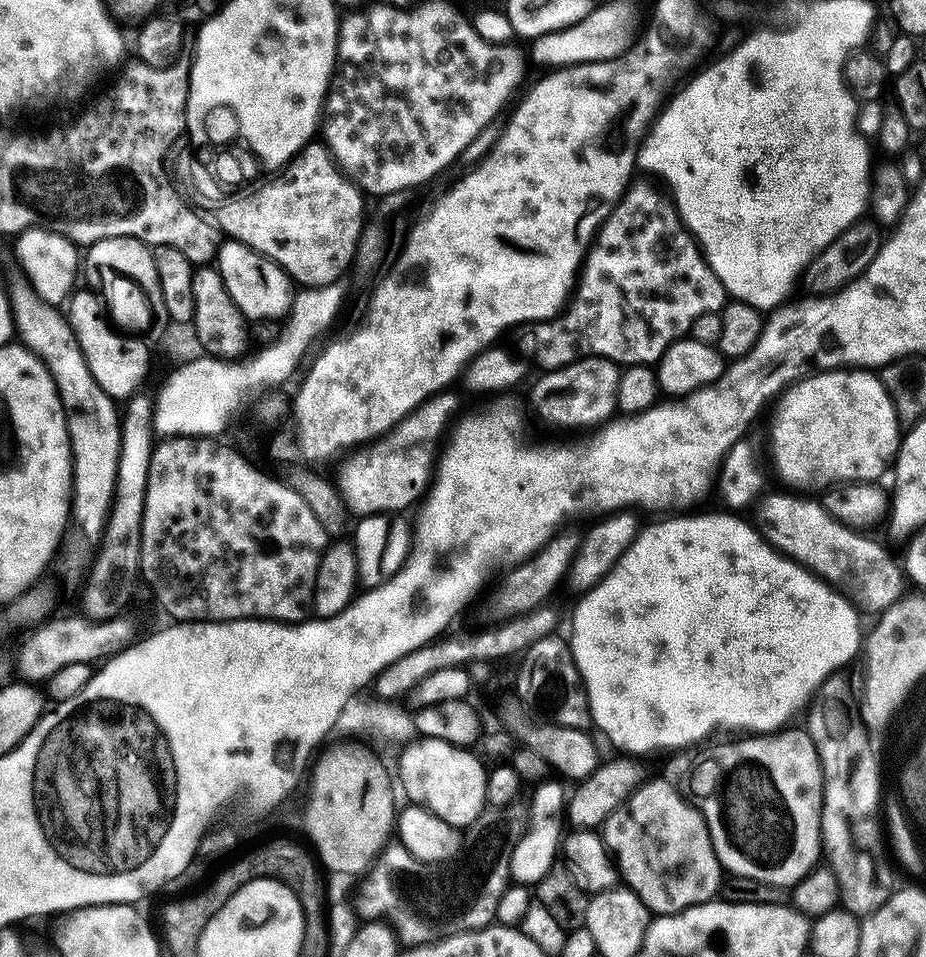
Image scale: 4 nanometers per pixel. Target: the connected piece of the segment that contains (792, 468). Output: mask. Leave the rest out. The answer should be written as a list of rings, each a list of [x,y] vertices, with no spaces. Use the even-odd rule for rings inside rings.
[[[820,370],[785,388],[778,403],[776,417],[772,420],[772,456],[781,478],[796,488],[823,489],[841,482],[876,482],[896,459],[902,425],[875,371]]]

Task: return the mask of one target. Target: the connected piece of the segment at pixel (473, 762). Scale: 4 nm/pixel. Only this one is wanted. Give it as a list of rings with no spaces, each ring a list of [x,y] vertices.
[[[416,738],[411,741],[405,747],[404,753],[400,756],[400,780],[398,776],[398,784],[404,787],[404,792],[406,795],[409,796],[411,803],[413,805],[422,807],[422,808],[429,808],[429,810],[435,814],[438,818],[442,818],[442,822],[446,822],[447,824],[453,824],[455,828],[459,828],[461,830],[467,829],[467,824],[475,825],[480,815],[483,814],[485,811],[485,807],[488,804],[488,799],[486,798],[486,782],[488,781],[488,773],[489,769],[487,767],[484,768],[485,761],[481,759],[479,755],[478,757],[472,753],[472,750],[469,750],[467,747],[461,746],[459,744],[451,744],[450,742],[442,742],[441,740],[429,740],[427,738]]]

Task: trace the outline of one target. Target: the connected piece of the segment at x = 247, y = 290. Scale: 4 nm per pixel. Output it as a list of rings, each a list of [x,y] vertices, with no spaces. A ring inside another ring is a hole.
[[[228,238],[216,249],[214,264],[222,278],[224,289],[230,294],[240,313],[249,321],[276,319],[279,321],[291,312],[293,281],[288,273],[268,256],[256,252],[242,242]]]

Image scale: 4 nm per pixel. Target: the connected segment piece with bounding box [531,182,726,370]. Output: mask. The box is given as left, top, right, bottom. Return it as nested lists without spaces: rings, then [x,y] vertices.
[[[636,182],[624,193],[622,199],[616,201],[616,209],[604,219],[603,224],[600,226],[600,231],[596,233],[594,243],[588,249],[588,255],[584,257],[582,271],[579,273],[578,283],[570,303],[563,309],[561,315],[553,316],[550,320],[539,321],[531,329],[531,331],[533,330],[532,344],[536,347],[536,360],[541,364],[541,369],[561,368],[570,362],[579,360],[585,354],[605,356],[608,360],[613,360],[615,364],[621,366],[629,364],[655,365],[674,341],[687,337],[691,333],[694,318],[698,318],[701,314],[720,312],[724,307],[726,293],[722,282],[716,277],[710,265],[708,265],[707,260],[704,258],[704,253],[700,251],[700,246],[696,243],[692,233],[685,229],[680,214],[676,210],[675,203],[665,193],[664,196],[660,192],[655,192],[650,185]]]

